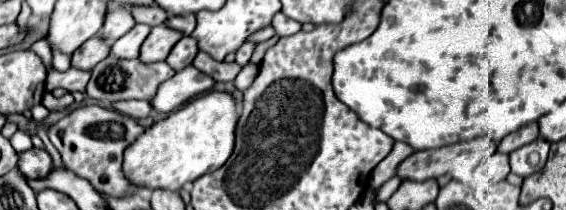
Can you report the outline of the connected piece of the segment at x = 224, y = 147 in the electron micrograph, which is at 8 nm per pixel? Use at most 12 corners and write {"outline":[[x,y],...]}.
{"outline":[[206,92],[124,152],[142,188],[178,192],[232,154],[240,114]]}

